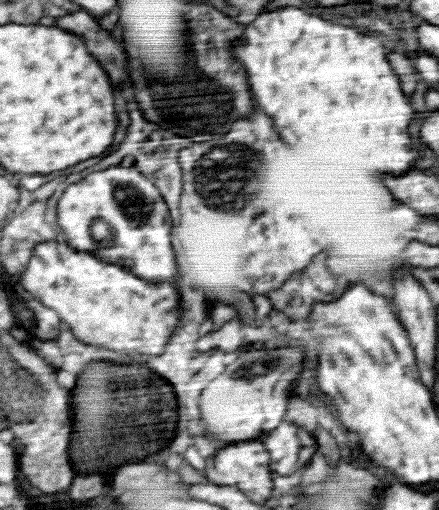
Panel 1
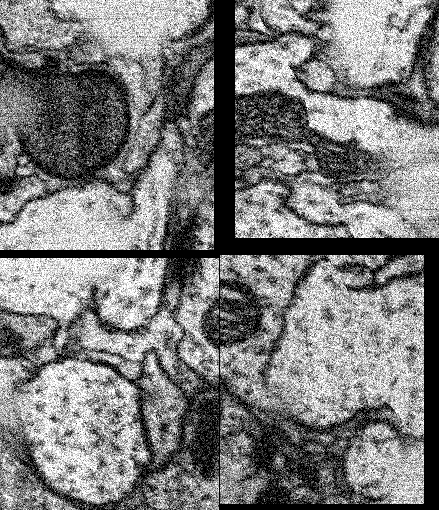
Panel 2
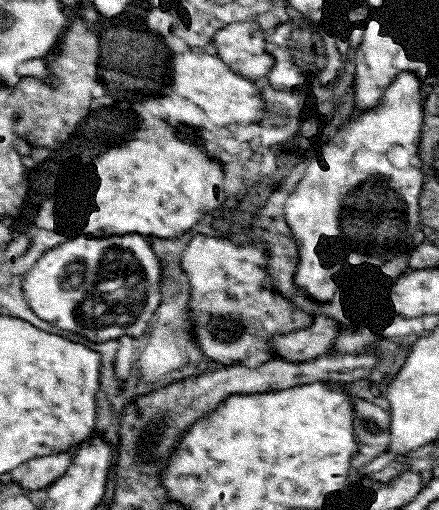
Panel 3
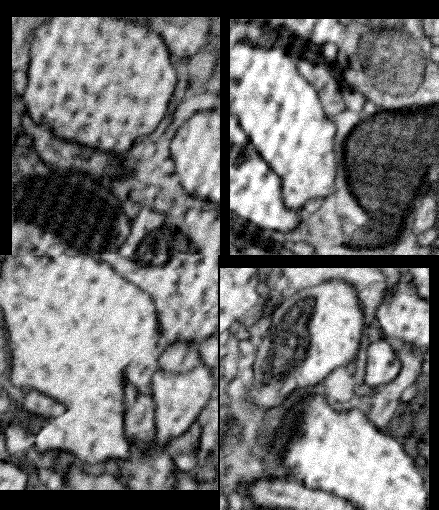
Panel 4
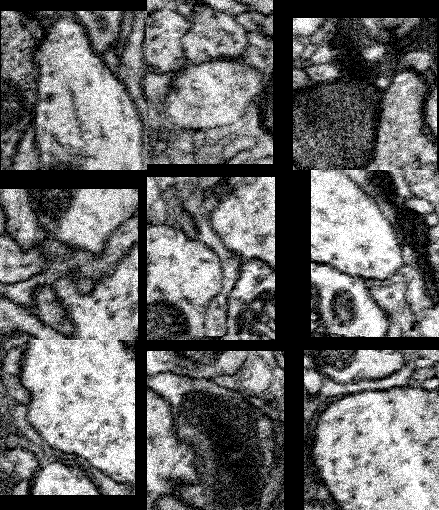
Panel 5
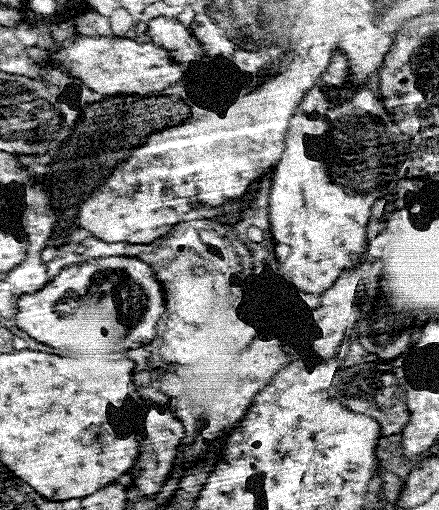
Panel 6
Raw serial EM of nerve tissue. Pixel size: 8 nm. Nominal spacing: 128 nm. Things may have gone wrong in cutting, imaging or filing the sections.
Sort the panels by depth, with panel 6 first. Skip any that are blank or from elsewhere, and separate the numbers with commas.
6, 3, 5, 1, 4, 2

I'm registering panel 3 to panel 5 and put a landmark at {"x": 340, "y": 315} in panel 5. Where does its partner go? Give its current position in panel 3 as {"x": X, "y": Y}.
{"x": 85, "y": 282}

